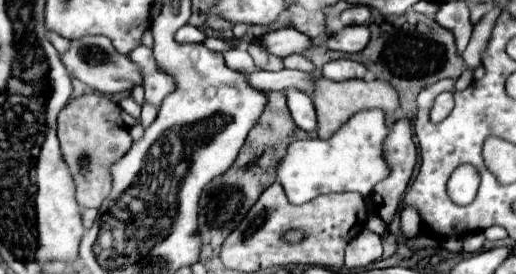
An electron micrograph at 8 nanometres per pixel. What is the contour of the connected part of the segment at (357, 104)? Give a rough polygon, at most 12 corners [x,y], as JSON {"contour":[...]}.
{"contour":[[387,81],[315,83],[317,135],[331,137],[349,117],[383,109],[397,121],[397,91]]}

